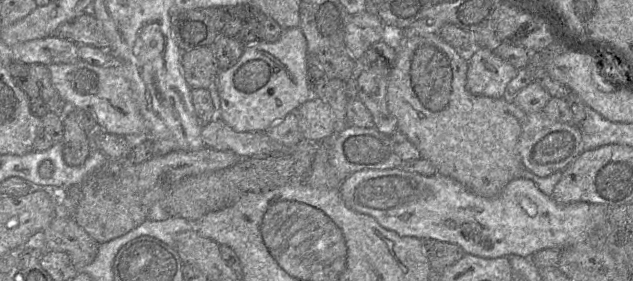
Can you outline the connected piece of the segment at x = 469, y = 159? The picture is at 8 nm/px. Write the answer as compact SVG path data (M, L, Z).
M390 34L390 36L392 38L396 38L397 54L395 64L388 74L387 107L389 112L397 121L398 130L416 146L421 157L429 160L434 165L438 174L459 182L465 188L478 196L493 198L499 195L510 181L521 177L521 170L524 168L518 153L518 140L522 132L523 121L526 113L512 101L512 97L505 96L502 98L490 98L471 94L466 89L468 66L466 54L460 53L451 45L446 43L439 34L419 35L410 38L398 37L398 34Z

